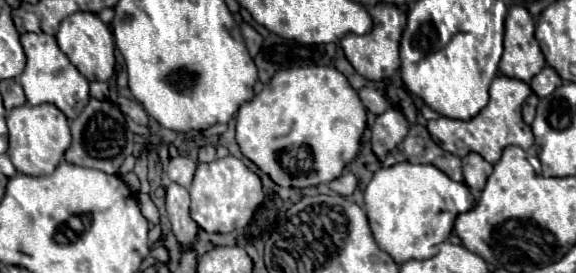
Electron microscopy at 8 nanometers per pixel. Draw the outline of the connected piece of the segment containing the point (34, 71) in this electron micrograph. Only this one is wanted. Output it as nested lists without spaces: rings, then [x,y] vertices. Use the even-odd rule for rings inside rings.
[[[23,34],[21,44],[27,56],[27,66],[19,78],[29,104],[55,104],[69,120],[77,118],[89,102],[89,80],[77,72],[77,68],[61,54],[57,40],[49,34]]]

